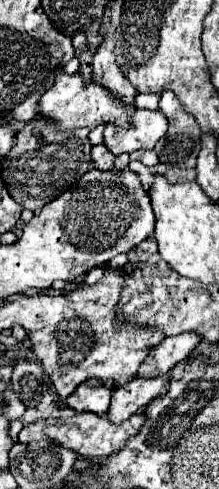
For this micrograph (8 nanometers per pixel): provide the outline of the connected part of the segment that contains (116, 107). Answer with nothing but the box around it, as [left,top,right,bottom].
[39,68,135,130]

